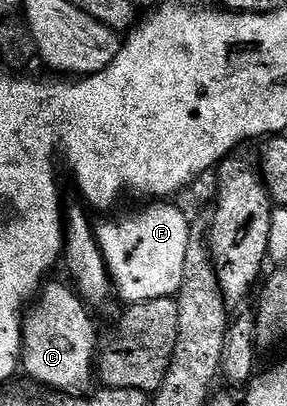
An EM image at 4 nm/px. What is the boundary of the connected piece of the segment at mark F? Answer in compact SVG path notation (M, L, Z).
M155 201L133 219L125 219L119 224L99 223L96 226L98 245L112 286L124 304L176 296L179 292L191 221L171 204Z

